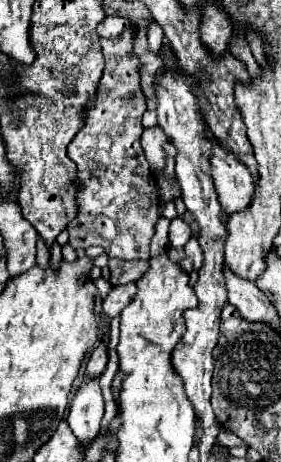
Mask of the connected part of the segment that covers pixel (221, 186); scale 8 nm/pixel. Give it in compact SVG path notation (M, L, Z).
M214 142L212 150L212 178L218 192L218 202L222 210L230 216L234 212L246 210L254 198L254 186L248 168L236 160L236 156Z

